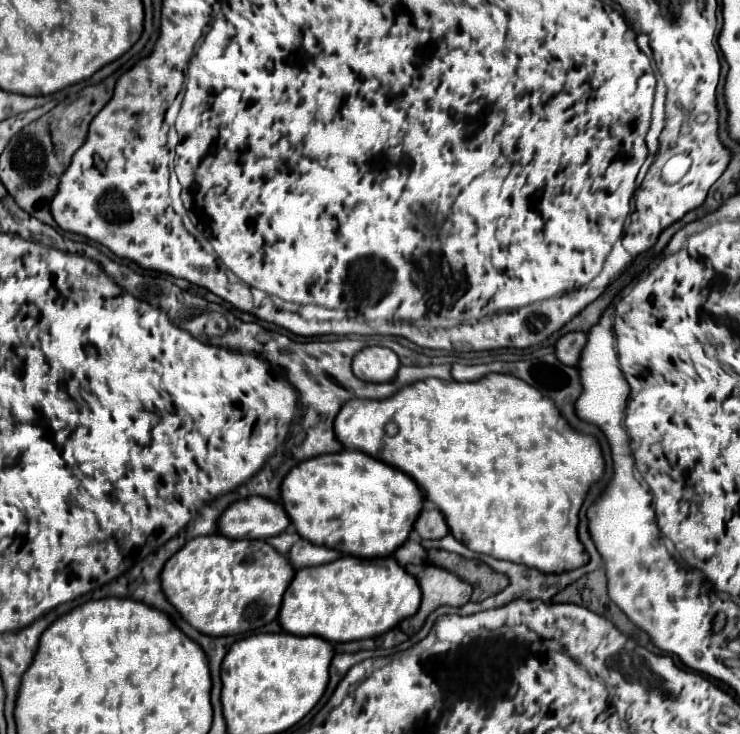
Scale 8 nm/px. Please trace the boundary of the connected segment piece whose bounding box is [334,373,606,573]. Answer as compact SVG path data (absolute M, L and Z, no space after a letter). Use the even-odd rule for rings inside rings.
M488 373L486 377L478 379L478 381L470 381L470 383L460 383L460 381L442 381L442 379L424 379L420 383L414 383L412 387L404 387L404 391L398 391L396 395L392 395L392 399L382 399L382 401L364 401L364 399L354 399L352 403L346 403L340 411L340 415L336 417L336 437L340 439L340 443L344 443L346 449L360 449L400 471L404 471L406 475L410 475L420 489L426 493L426 499L430 499L446 517L446 523L450 527L450 533L462 543L466 545L470 551L476 553L484 553L484 555L492 555L494 559L502 559L502 561L512 561L512 563L520 563L526 567L534 567L542 573L560 573L560 571L570 571L570 569L578 569L584 563L588 563L588 553L584 551L584 545L578 539L578 513L580 507L590 491L590 487L600 481L604 477L606 471L606 463L602 457L602 449L600 443L594 435L586 435L576 431L558 411L556 403L546 397L540 389L524 383L522 379L514 377L514 375L504 375L504 373ZM386 423L394 423L396 425L396 435L388 435L386 433Z

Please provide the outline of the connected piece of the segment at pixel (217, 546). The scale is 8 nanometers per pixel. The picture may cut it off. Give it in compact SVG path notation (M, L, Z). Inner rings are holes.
M220 533L194 537L162 569L162 589L182 617L204 635L240 635L278 617L294 567L266 541L236 541Z

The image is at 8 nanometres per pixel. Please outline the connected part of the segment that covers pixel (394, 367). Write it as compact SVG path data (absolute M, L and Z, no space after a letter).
M364 347L354 355L352 371L358 379L372 383L388 383L396 377L400 359L392 349L386 347Z

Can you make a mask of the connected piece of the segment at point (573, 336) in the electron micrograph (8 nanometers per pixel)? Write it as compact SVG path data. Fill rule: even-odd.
M582 331L566 333L556 343L556 357L562 363L568 363L568 365L576 367L578 361L580 361L580 355L582 355L584 345L586 345L586 333L582 333Z

